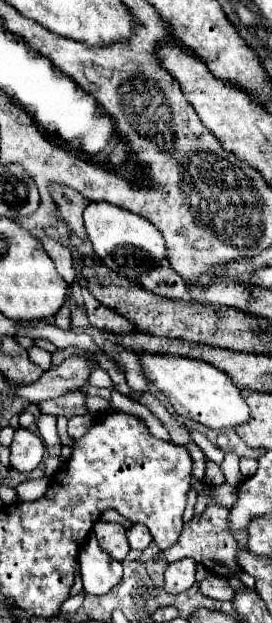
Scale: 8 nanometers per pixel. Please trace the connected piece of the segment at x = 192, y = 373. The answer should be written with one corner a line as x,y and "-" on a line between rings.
139,354
145,376
167,396
175,412
187,420
205,424
209,428
235,428
249,420
249,406
245,404
241,390
231,382
231,378
209,366
207,362
195,358
163,356
163,354

